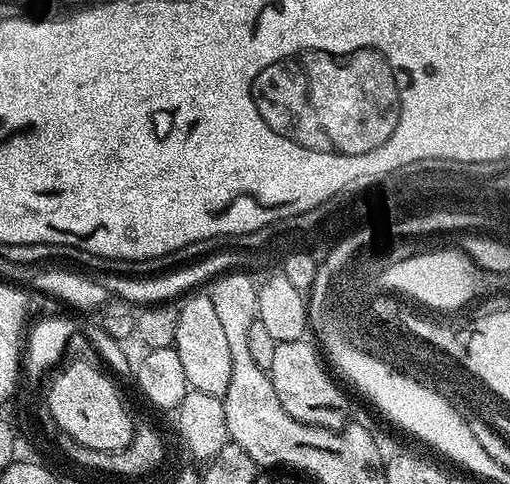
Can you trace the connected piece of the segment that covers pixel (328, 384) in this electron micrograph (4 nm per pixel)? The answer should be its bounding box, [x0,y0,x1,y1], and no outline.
[268,338,347,431]

